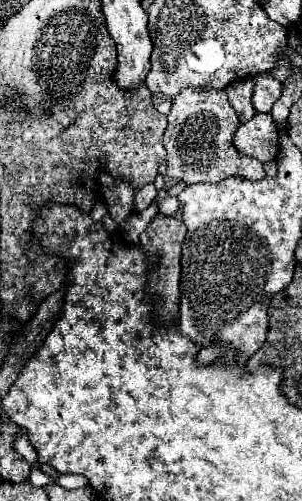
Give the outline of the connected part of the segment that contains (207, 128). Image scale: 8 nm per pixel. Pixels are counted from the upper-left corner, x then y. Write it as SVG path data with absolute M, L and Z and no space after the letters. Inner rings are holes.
M187 87L175 99L167 115L167 129L163 135L163 145L167 151L167 171L171 181L183 181L187 185L207 181L219 183L227 177L241 177L259 181L265 177L263 163L241 155L233 145L233 133L239 125L235 109L227 101L227 93L221 89L197 89Z

